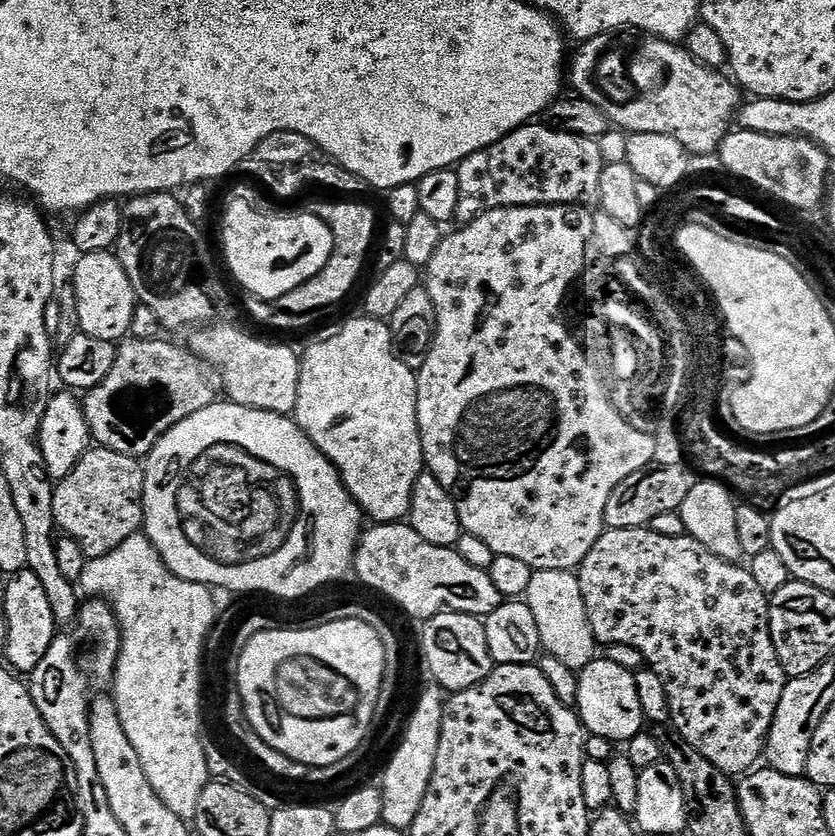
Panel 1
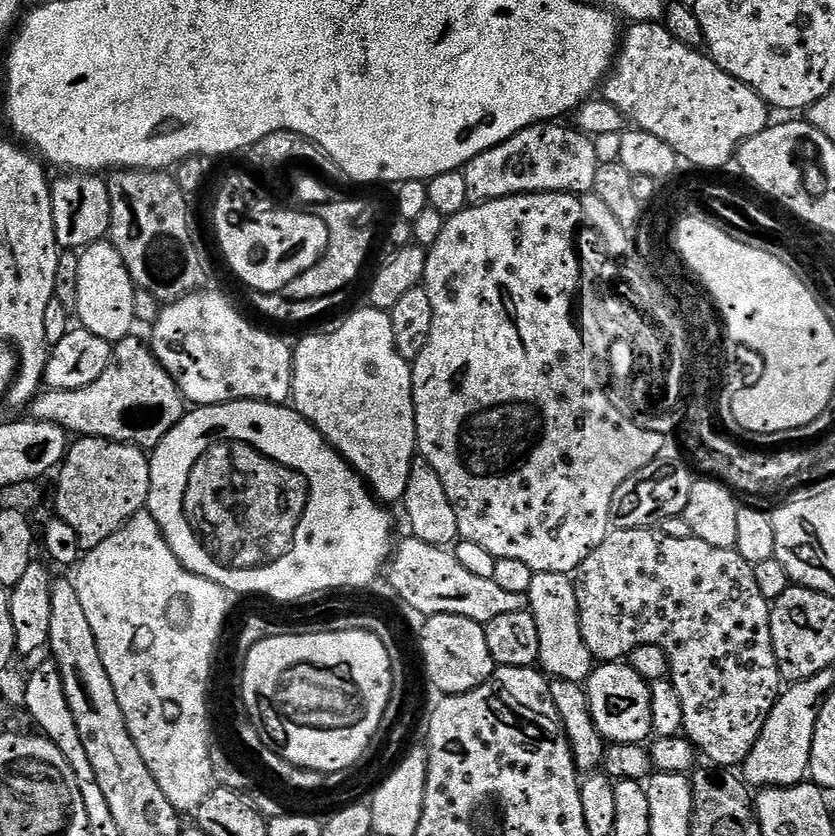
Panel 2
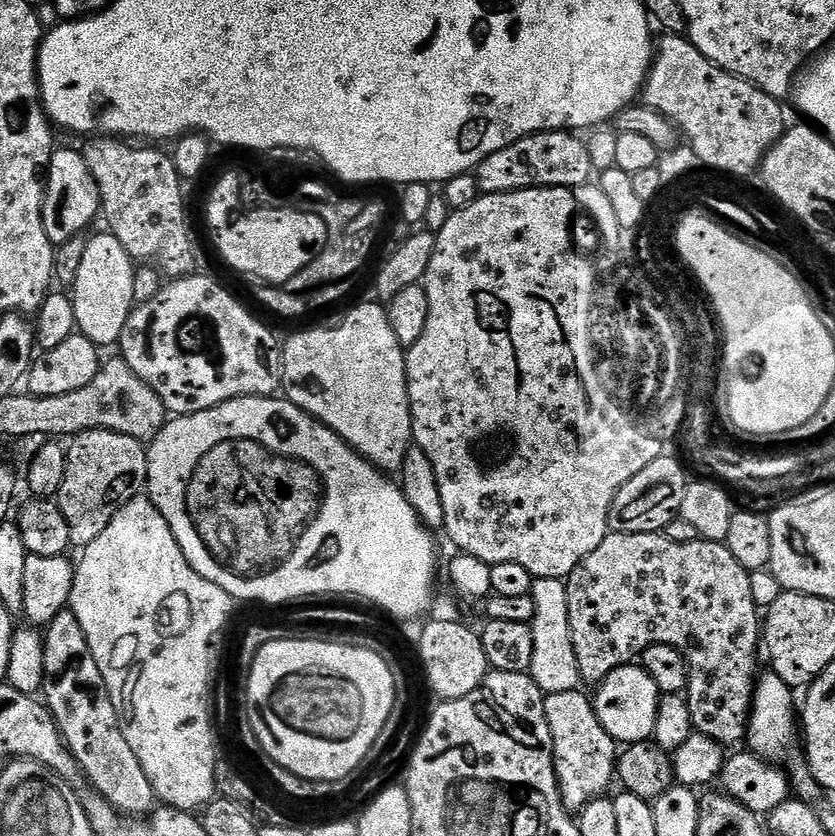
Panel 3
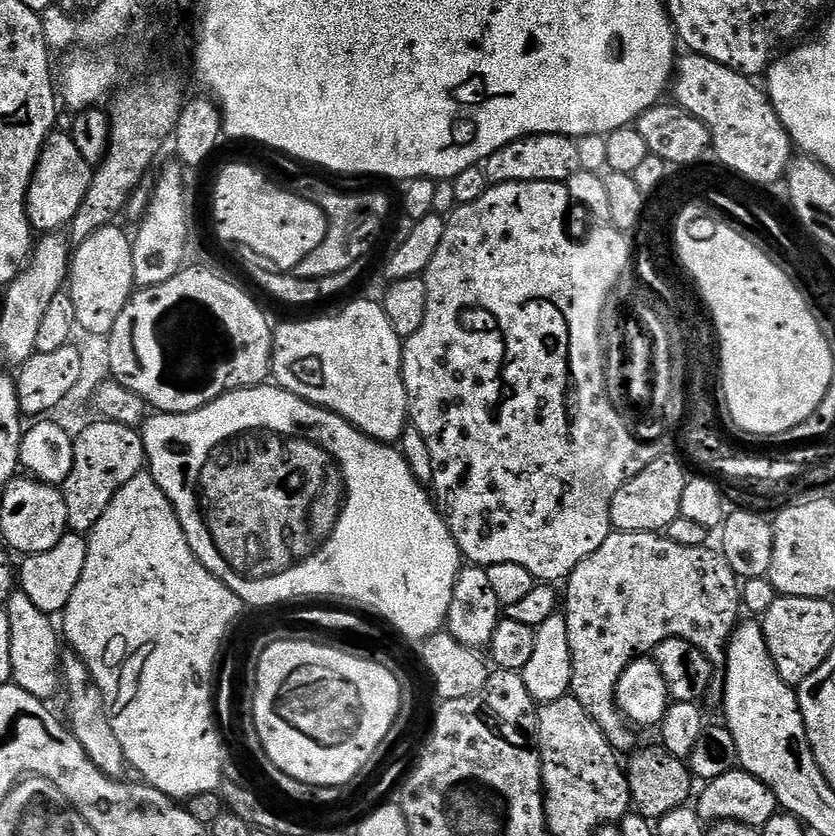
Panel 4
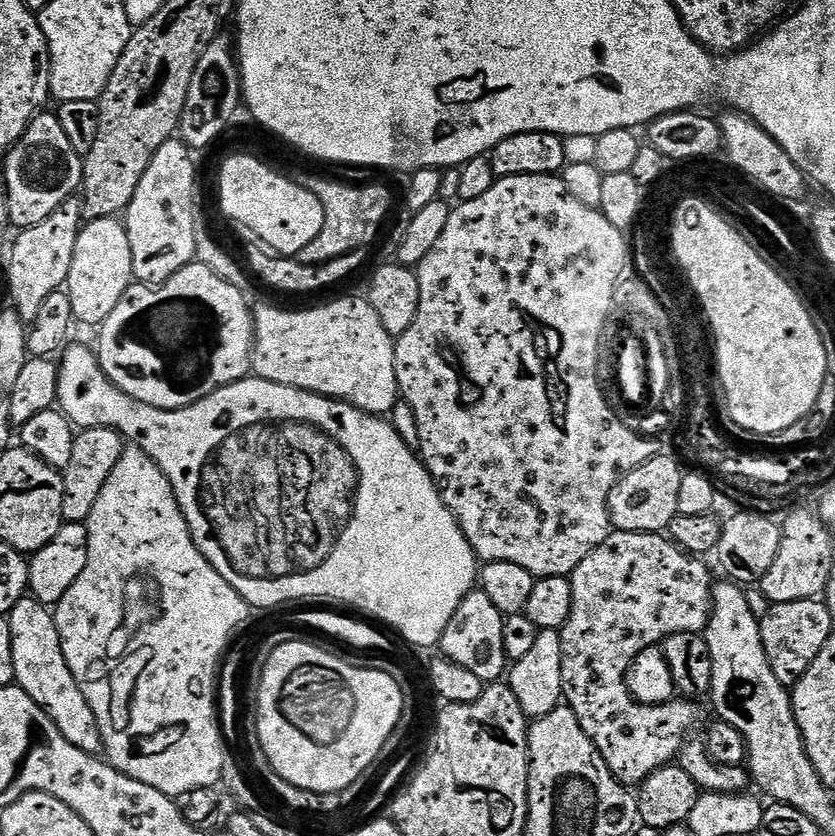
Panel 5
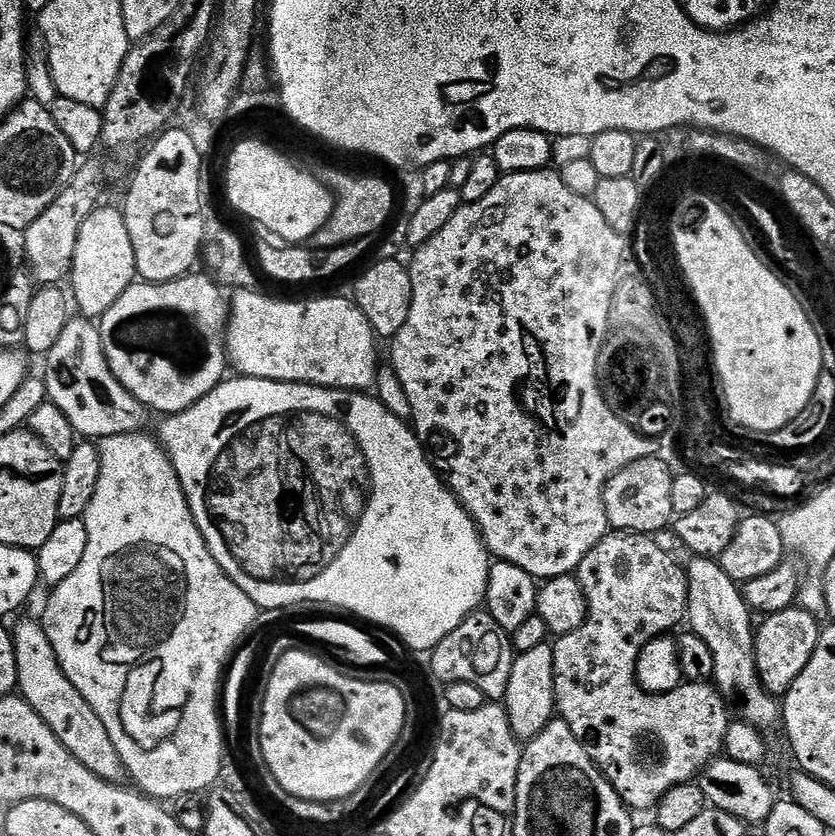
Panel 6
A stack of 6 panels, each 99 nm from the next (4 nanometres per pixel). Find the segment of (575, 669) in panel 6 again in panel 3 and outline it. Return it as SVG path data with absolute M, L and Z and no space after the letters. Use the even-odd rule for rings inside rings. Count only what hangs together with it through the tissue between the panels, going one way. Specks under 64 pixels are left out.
M609 531L608 537L586 558L582 558L580 565L566 577L568 586L568 605L570 606L570 630L574 638L574 654L578 654L578 670L580 679L585 685L599 686L614 670L618 670L624 664L631 664L641 655L643 649L651 644L665 644L674 646L684 656L688 663L688 686L686 695L688 698L688 713L692 719L691 727L697 732L714 738L725 746L731 746L745 739L748 734L748 714L752 710L752 692L756 688L758 679L758 667L756 668L756 655L760 652L760 616L754 598L750 591L750 572L730 554L727 543L718 540L698 539L694 542L674 542L663 532L629 532Z

